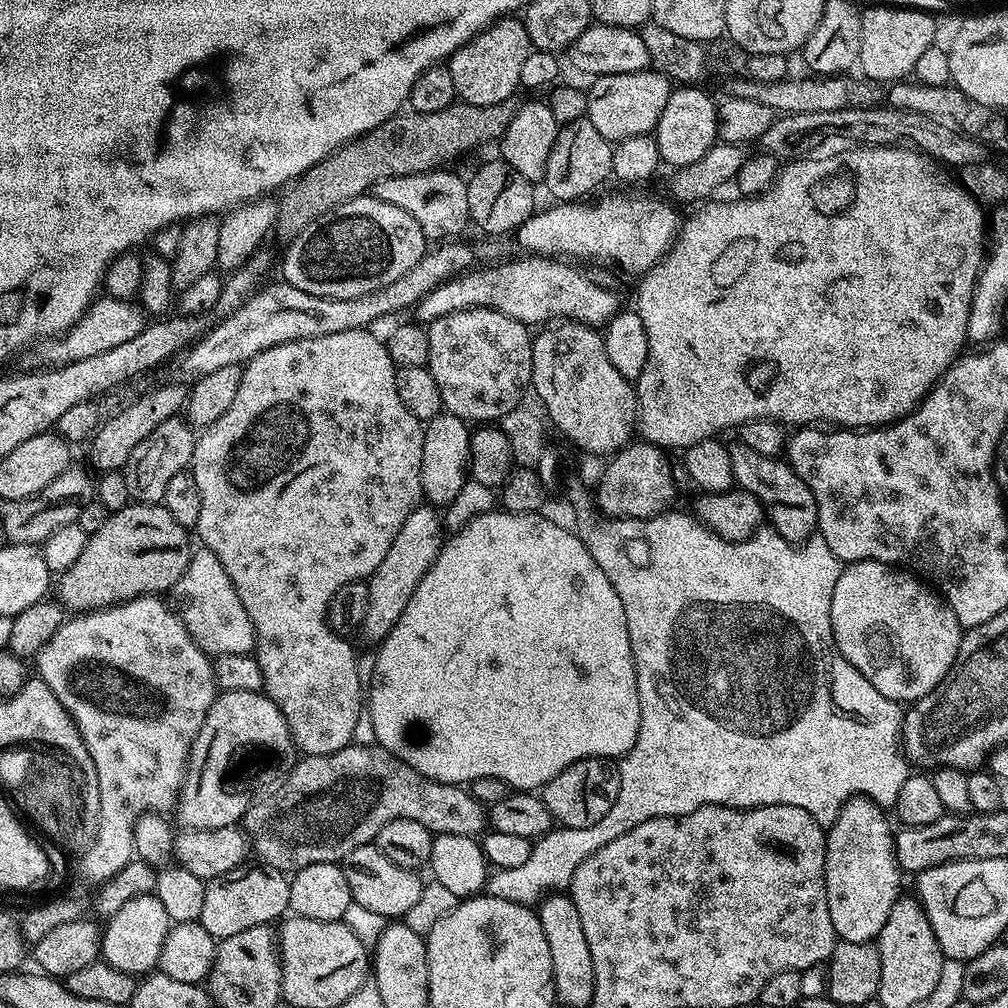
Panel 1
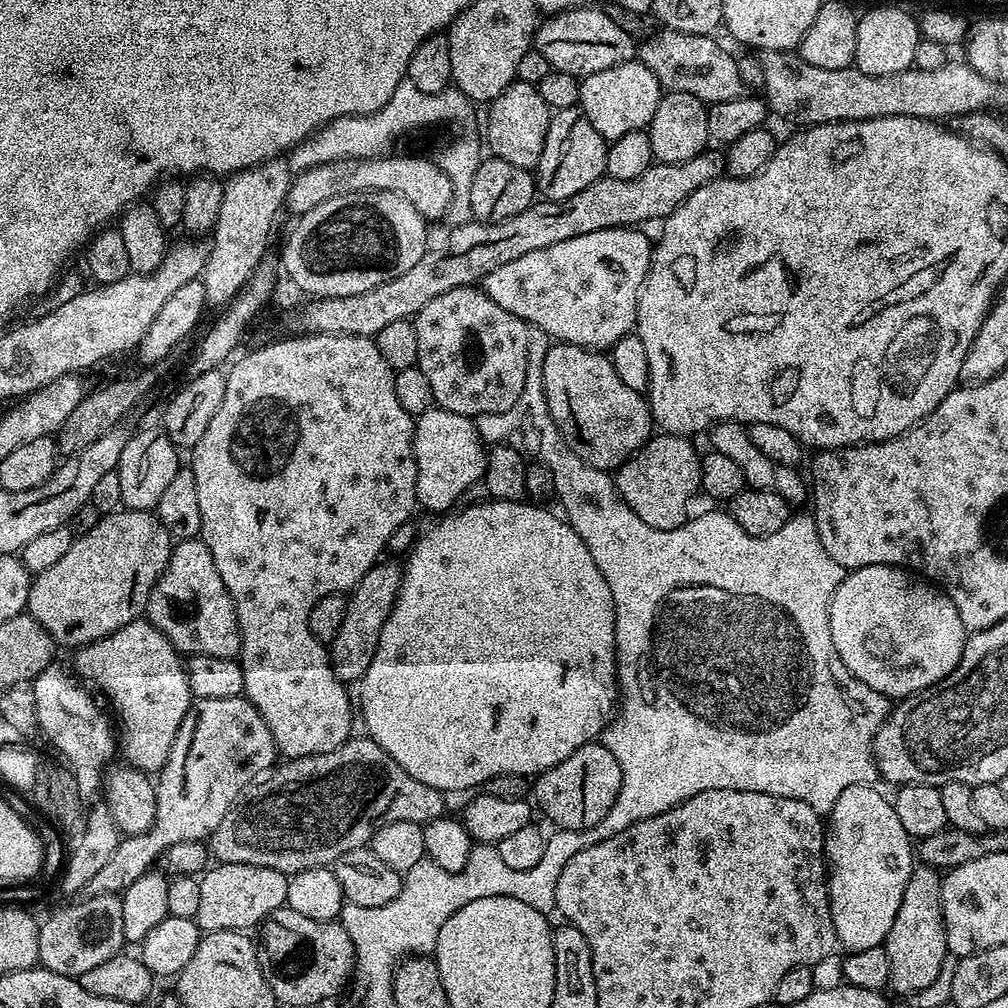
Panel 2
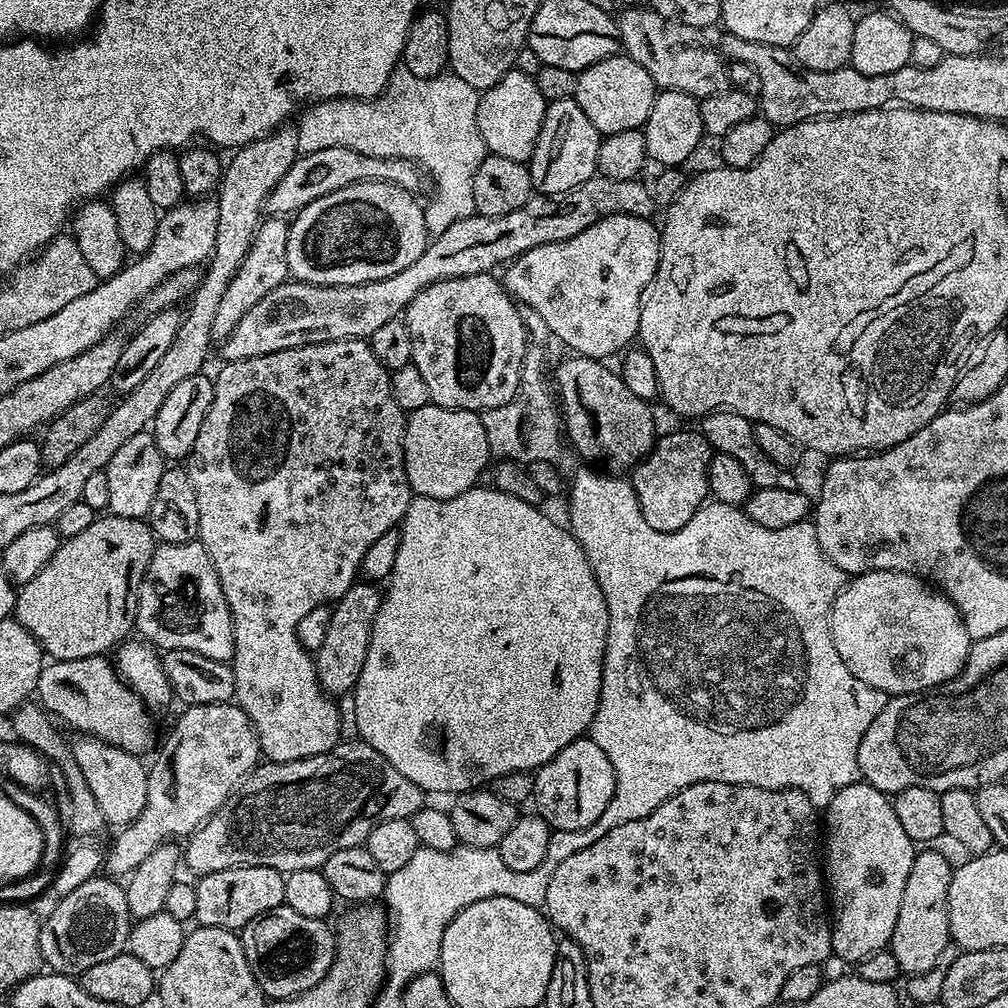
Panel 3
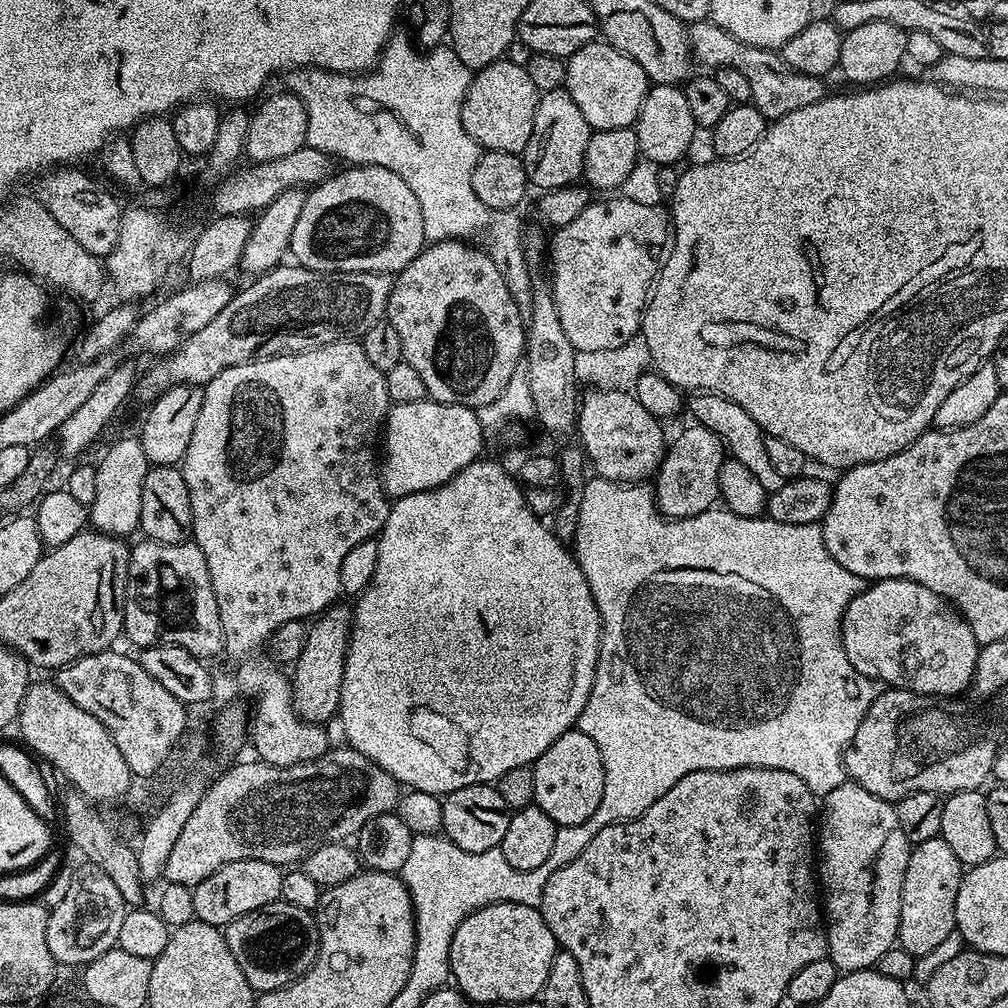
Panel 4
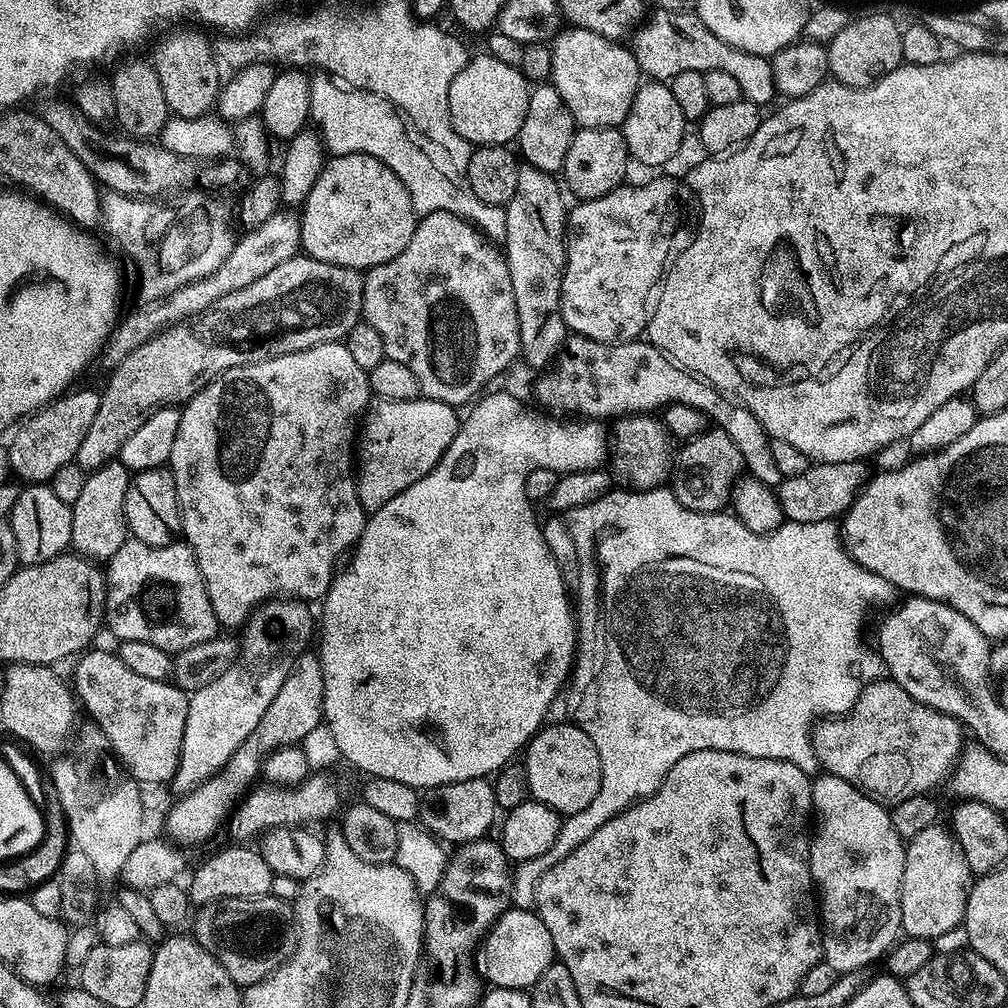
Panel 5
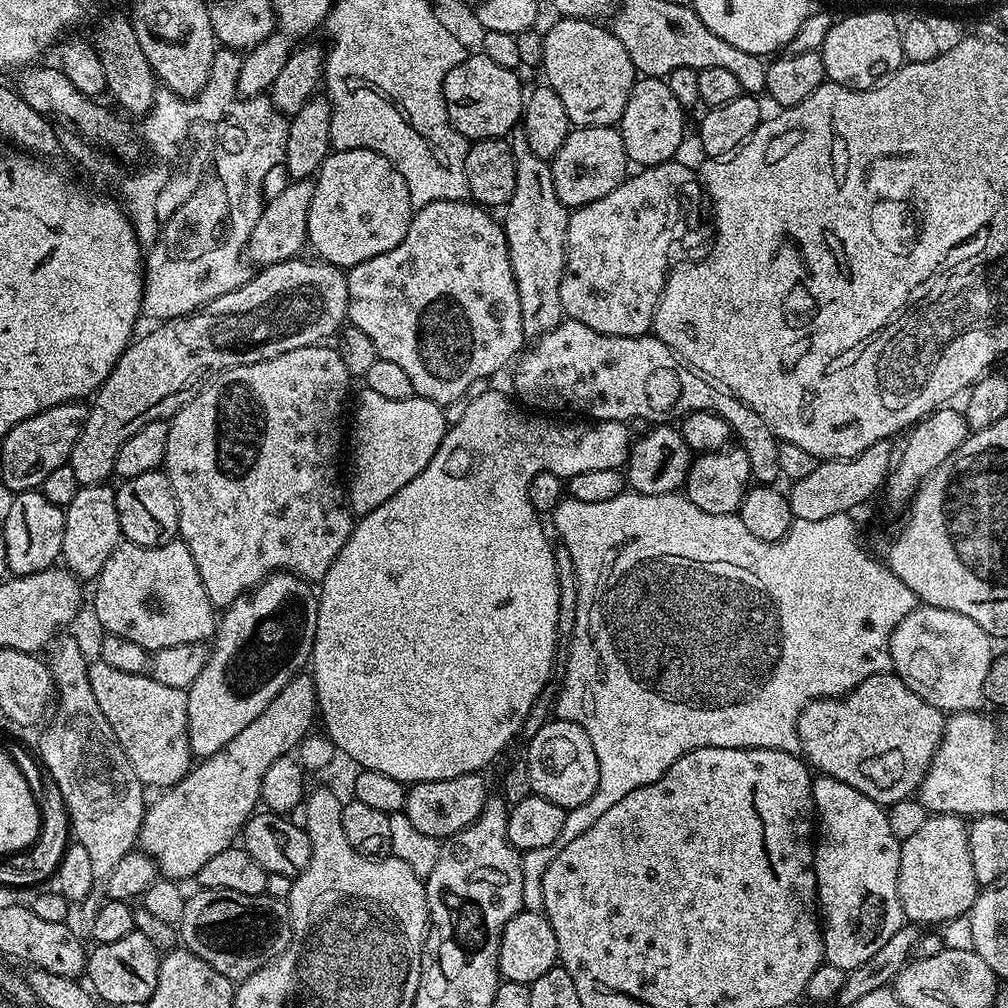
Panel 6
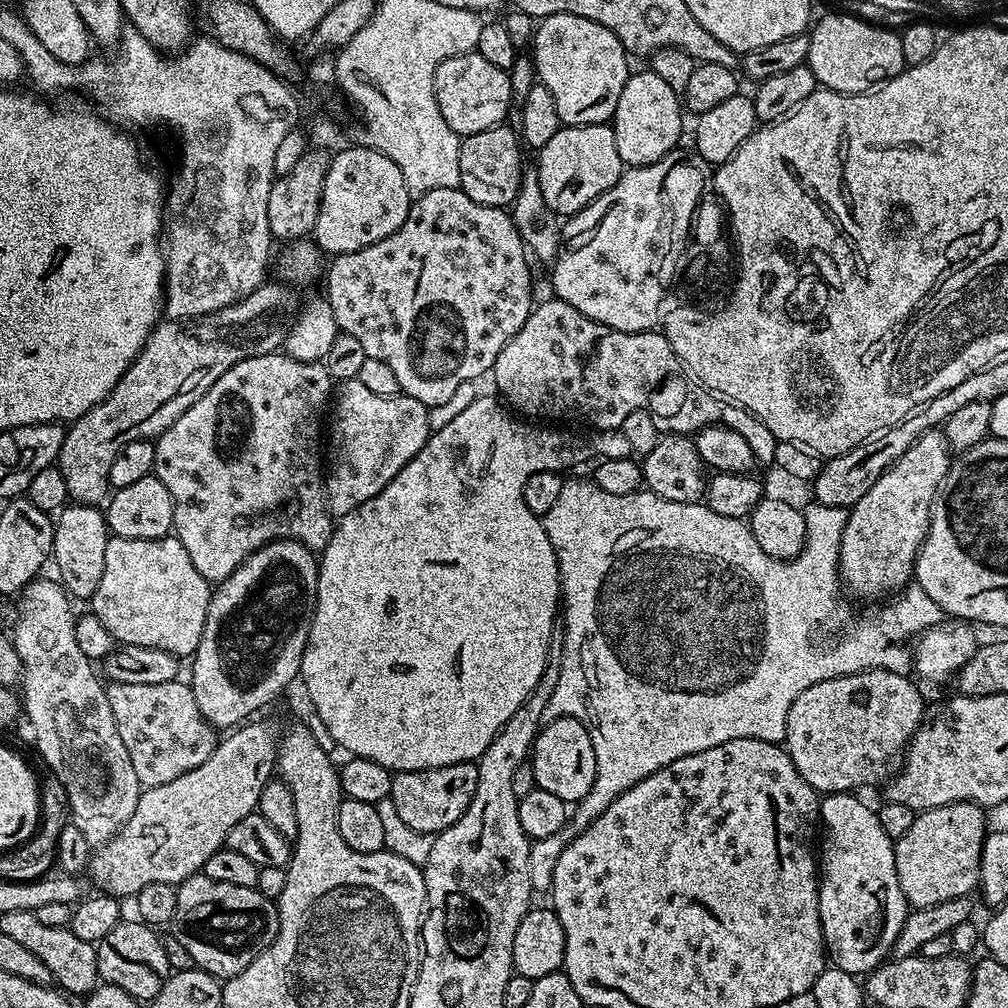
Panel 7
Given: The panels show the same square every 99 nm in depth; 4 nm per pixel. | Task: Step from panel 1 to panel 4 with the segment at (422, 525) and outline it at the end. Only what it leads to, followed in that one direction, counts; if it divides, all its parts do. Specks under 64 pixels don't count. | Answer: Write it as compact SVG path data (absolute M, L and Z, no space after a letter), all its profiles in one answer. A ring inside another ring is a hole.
M337 602L331 608L319 613L308 624L306 646L298 654L296 663L290 672L292 681L292 705L298 715L311 724L327 725L327 720L340 711L342 696L342 674L346 666L348 639L352 633L354 612L344 602Z

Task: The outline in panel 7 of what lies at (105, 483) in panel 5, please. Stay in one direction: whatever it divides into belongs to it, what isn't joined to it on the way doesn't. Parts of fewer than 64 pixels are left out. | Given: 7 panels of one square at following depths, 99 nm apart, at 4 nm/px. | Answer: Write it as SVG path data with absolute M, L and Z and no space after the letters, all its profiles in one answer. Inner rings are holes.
M72 502L60 509L52 526L50 560L53 565L56 563L55 575L69 597L76 599L77 596L84 602L91 601L93 594L98 590L98 582L102 582L109 539L108 521L99 507Z

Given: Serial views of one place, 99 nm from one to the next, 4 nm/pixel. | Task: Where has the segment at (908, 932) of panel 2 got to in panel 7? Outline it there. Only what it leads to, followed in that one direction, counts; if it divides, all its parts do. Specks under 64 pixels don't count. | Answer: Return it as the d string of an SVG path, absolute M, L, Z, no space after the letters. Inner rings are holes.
M968 800L925 808L914 818L914 826L894 842L898 882L912 908L938 906L938 902L950 902L950 898L968 896L977 891L986 835L984 816L985 809Z

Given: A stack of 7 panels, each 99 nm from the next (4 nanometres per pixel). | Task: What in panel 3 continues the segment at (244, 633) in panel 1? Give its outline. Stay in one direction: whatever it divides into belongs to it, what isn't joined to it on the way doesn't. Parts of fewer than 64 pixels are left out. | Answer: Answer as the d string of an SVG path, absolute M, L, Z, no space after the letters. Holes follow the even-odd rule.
M199 539L185 544L161 543L153 552L140 583L134 628L157 649L194 650L194 654L206 654L206 658L231 661L234 654L234 626L230 606L226 602L226 594L222 594L222 582L218 582L214 562L210 562L210 554Z

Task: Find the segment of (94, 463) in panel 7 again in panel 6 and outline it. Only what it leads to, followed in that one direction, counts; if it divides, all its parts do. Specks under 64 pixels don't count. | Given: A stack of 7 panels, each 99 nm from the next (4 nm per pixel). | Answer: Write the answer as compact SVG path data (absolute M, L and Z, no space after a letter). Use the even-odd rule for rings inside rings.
M293 258L261 267L257 271L260 273L257 276L256 273L249 275L242 286L214 298L189 315L175 316L173 320L157 323L153 327L156 329L146 333L141 340L140 337L133 339L118 358L112 373L104 379L104 385L95 393L91 401L93 404L88 408L88 417L68 459L68 465L74 470L74 478L78 478L82 486L105 483L109 479L107 476L113 475L118 450L126 438L138 434L138 430L150 422L167 421L220 373L243 364L266 362L290 350L319 344L327 341L327 336L335 337L348 318L348 277L345 269L316 258L304 259Z

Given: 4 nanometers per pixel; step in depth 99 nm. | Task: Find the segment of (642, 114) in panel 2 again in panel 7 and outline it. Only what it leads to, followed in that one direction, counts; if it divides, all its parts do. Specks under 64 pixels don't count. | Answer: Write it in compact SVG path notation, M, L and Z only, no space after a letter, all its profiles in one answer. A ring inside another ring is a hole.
M559 12L543 17L530 45L539 83L554 94L561 125L608 124L616 113L622 86L630 75L629 53L606 26L578 14Z

